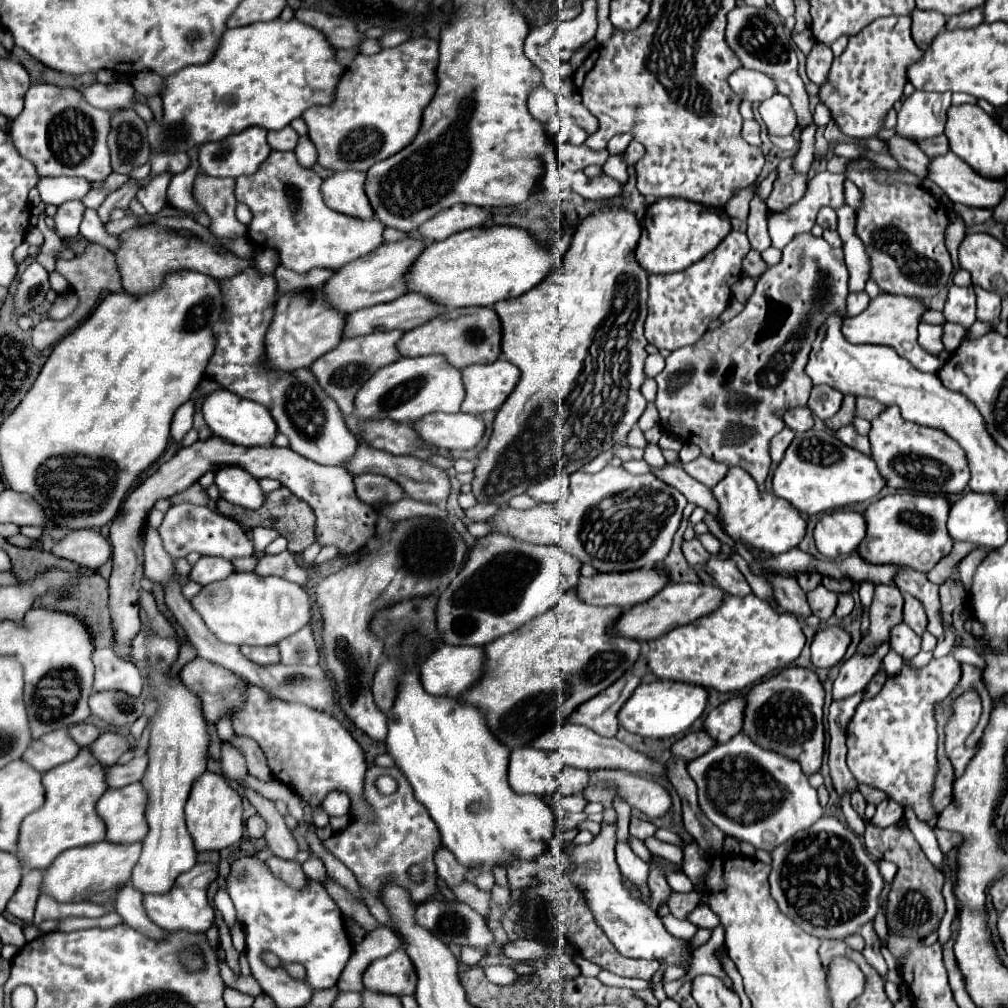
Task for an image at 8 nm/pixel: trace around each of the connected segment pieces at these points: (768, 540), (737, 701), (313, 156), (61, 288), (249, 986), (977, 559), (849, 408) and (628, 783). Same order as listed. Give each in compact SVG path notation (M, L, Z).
M741 467L729 469L725 479L713 487L713 497L721 507L721 511L717 513L717 517L721 517L721 529L735 543L743 543L749 549L777 555L797 547L805 537L805 521L799 517L799 511L781 497L761 493L755 479Z
M739 695L739 697L725 701L723 705L711 709L703 723L705 733L713 735L713 741L719 745L727 743L741 729L743 707L745 707L745 699L743 699L743 695Z
M299 137L299 143L295 147L295 155L303 167L313 167L313 163L317 161L317 151L311 145L309 137Z
M53 271L53 273L49 275L49 283L51 283L51 289L53 289L55 293L65 293L65 291L69 291L67 279L65 279L61 273L57 273L57 271Z
M220 960L219 967L220 973L223 975L223 981L225 981L227 987L237 989L237 991L241 991L241 993L249 993L249 995L253 995L253 997L257 997L257 995L261 993L261 987L257 985L257 981L255 981L253 977L239 977L239 975L235 975L235 973L227 967L227 963L222 960Z
M977 549L977 551L971 551L959 565L961 569L961 581L965 583L965 587L969 589L971 587L971 579L973 579L973 573L975 573L975 567L981 563L981 559L985 557L985 549Z
M845 395L845 399L843 399L843 405L841 405L841 409L839 409L839 413L837 415L833 415L831 419L827 419L825 421L825 425L829 427L829 429L837 429L837 427L843 427L843 425L849 425L849 423L853 423L853 419L855 419L857 415L855 415L855 397L853 395Z
M589 771L589 775L591 775L589 785L593 785L597 781L617 783L619 785L617 793L629 805L637 807L651 819L665 815L665 811L671 807L671 797L669 797L667 789L649 777L633 775L627 771Z

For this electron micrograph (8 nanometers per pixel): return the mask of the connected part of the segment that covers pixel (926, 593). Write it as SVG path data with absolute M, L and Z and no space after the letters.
M901 569L895 577L895 585L899 587L901 593L909 593L915 599L919 599L925 607L927 613L927 631L933 633L937 639L943 637L941 629L941 601L939 601L939 585L931 583L925 573L913 571L913 569Z

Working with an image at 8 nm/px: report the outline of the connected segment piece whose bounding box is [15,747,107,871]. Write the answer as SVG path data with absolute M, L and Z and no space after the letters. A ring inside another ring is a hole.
M87 747L81 749L73 761L43 773L43 787L45 787L43 807L29 813L19 829L15 855L19 857L23 871L31 871L31 869L43 871L61 851L99 843L105 839L105 825L95 811L95 803L99 801L99 797L105 793L107 787L105 767L91 757Z

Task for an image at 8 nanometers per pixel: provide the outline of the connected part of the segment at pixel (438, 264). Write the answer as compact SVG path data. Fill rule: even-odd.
M491 225L467 229L445 241L435 241L423 249L417 261L405 273L409 293L429 297L443 307L495 305L501 299L519 297L543 281L543 277L561 263L561 255L553 255L537 247L535 239L517 227Z

